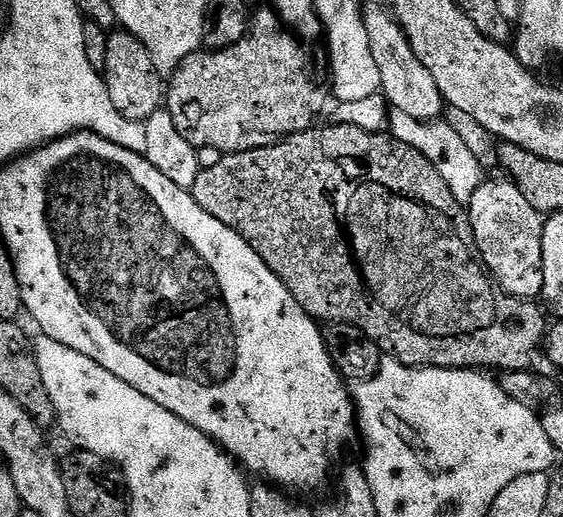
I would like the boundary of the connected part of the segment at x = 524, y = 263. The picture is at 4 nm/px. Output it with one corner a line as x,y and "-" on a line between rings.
483,180
476,195
472,195
470,200
468,212
476,247
482,256
482,264
505,293
523,299
538,299
542,297
544,287
544,217
532,207
532,203
528,203
528,199
524,199
524,195
520,195
513,181
501,180

